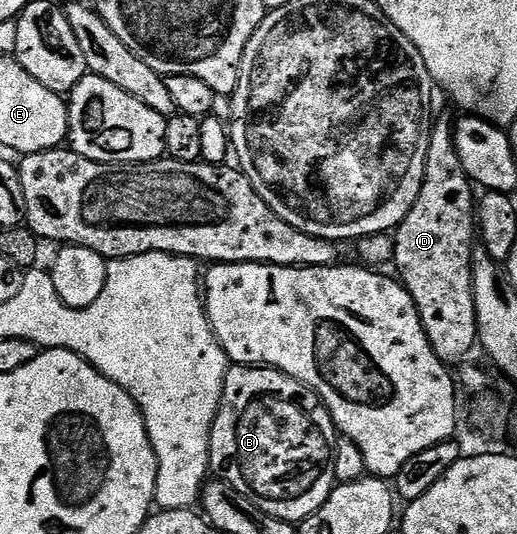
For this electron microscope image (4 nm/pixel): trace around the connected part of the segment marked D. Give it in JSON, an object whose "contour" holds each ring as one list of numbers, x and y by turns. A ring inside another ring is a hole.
{"contour":[[442,120,439,124,437,121,431,127,426,173,424,182,420,186,420,194,412,210,408,210,404,222,398,224,392,239,394,242,392,264,393,267,398,267,397,279,402,287,408,290,412,302,418,307,418,317,432,350,444,362,464,359,478,344,476,306,472,286,472,264,476,251,476,192,456,154,451,121]]}

